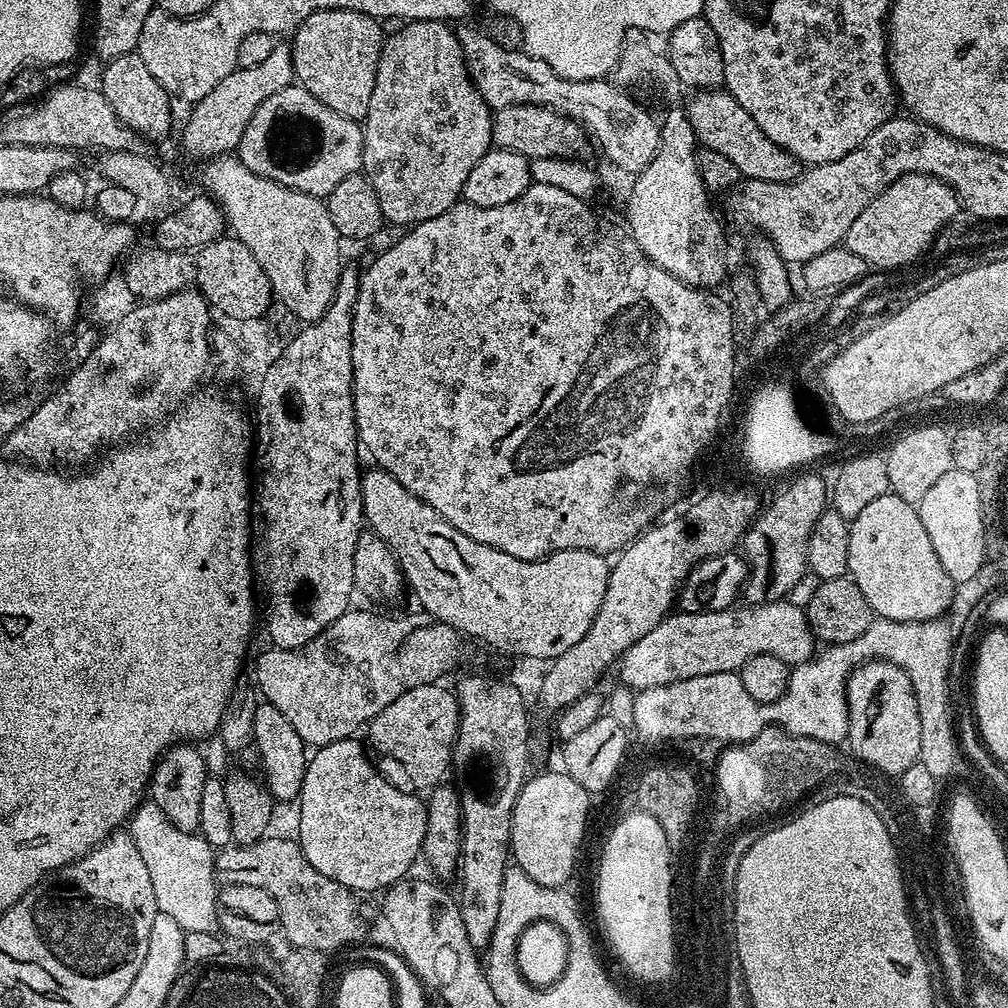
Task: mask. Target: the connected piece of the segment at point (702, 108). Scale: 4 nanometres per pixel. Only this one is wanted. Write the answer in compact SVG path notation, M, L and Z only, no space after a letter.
M727 90L697 91L686 101L686 109L697 141L704 148L722 154L722 158L730 158L730 162L738 166L741 177L785 184L800 175L800 161L770 142L770 138L758 130L758 122L754 122L754 118L750 118L750 114L738 106L738 102Z

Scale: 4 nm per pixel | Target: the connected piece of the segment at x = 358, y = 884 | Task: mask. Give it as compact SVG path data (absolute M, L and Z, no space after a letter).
M351 738L330 742L329 745L317 747L315 751L309 755L306 774L302 778L302 790L298 797L298 803L301 808L301 832L299 843L307 861L310 862L319 873L324 874L327 878L334 879L334 881L341 883L342 886L351 889L352 892L356 894L376 891L379 893L381 890L391 888L397 880L403 880L411 873L408 871L411 870L412 863L418 860L418 834L424 831L424 826L427 822L427 810L425 808L425 801L421 799L417 793L398 790L383 776L383 774L381 774L381 772L378 772L375 763L373 763L369 753L366 751L365 745L361 743L361 741L360 745L357 740L356 738Z

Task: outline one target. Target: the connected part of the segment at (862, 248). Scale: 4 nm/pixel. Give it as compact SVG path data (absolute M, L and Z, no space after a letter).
M906 174L886 186L886 190L882 190L882 194L878 194L878 198L874 198L874 202L870 202L870 206L866 206L866 210L862 210L862 214L858 214L854 222L850 222L850 230L846 230L842 244L873 269L904 268L907 264L914 263L920 255L923 257L929 251L935 230L947 224L949 216L960 212L960 198L949 184L936 176Z

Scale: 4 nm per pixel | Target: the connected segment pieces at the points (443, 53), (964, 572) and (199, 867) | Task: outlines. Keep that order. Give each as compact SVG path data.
M414 20L405 23L396 33L389 35L380 47L378 58L378 74L374 82L374 95L370 97L370 110L365 114L362 121L364 130L364 163L362 172L368 177L371 186L378 194L378 203L381 206L381 214L390 225L404 224L411 226L421 224L430 218L438 218L438 214L446 214L461 199L466 178L470 178L470 170L478 166L478 162L493 147L492 143L492 118L493 109L482 98L482 94L476 89L472 75L468 72L468 64L464 60L464 51L460 45L460 37L455 31L451 32L449 25L442 20Z
M952 467L918 502L918 511L922 526L926 526L926 534L930 534L930 542L934 546L934 554L938 554L938 562L950 574L956 584L966 583L978 574L986 561L981 551L980 515L977 512L977 495L979 482L975 471L963 472Z
M151 802L141 803L132 813L130 831L134 846L138 846L138 854L142 854L142 862L146 862L157 909L170 914L170 918L174 918L185 933L194 930L216 932L220 922L218 877L216 856L210 842L196 832L178 829Z

